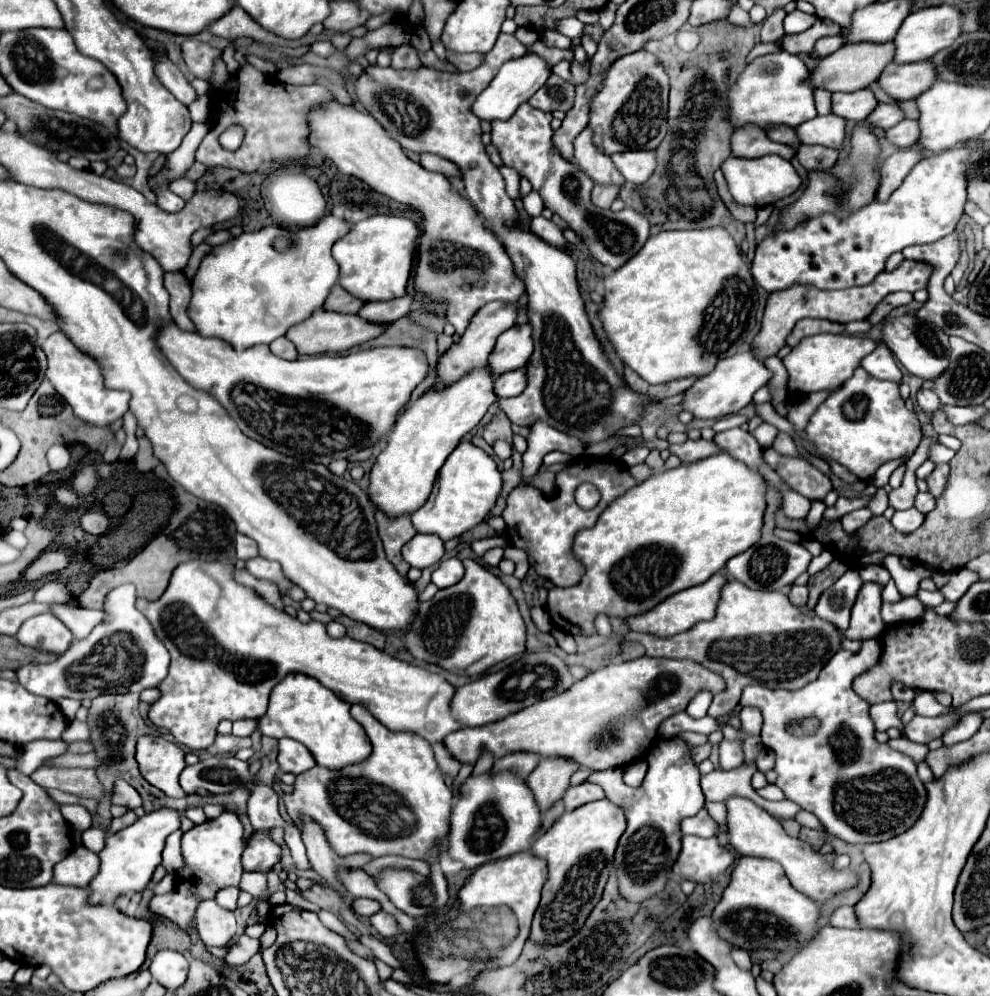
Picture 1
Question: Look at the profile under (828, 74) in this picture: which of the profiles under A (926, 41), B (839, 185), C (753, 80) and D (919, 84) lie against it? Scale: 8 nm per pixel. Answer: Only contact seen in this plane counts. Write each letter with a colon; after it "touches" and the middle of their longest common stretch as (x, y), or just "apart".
A: touches (894, 51)
B: apart
C: touches (808, 80)
D: touches (882, 71)

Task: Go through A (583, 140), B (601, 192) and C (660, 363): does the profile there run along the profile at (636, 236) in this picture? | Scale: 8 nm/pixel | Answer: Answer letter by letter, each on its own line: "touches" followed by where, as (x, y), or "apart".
A: touches (585, 173)
B: touches (593, 204)
C: touches (631, 256)

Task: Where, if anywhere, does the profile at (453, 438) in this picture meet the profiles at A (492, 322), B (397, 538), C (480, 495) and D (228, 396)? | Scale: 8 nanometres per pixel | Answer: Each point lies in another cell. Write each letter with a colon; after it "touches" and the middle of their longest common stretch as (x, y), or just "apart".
A: touches (458, 379)
B: touches (393, 516)
C: touches (436, 477)
D: touches (393, 425)

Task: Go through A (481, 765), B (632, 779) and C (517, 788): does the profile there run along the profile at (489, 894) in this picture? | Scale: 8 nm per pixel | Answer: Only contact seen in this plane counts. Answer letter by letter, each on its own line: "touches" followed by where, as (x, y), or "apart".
A: apart
B: apart
C: touches (502, 858)

